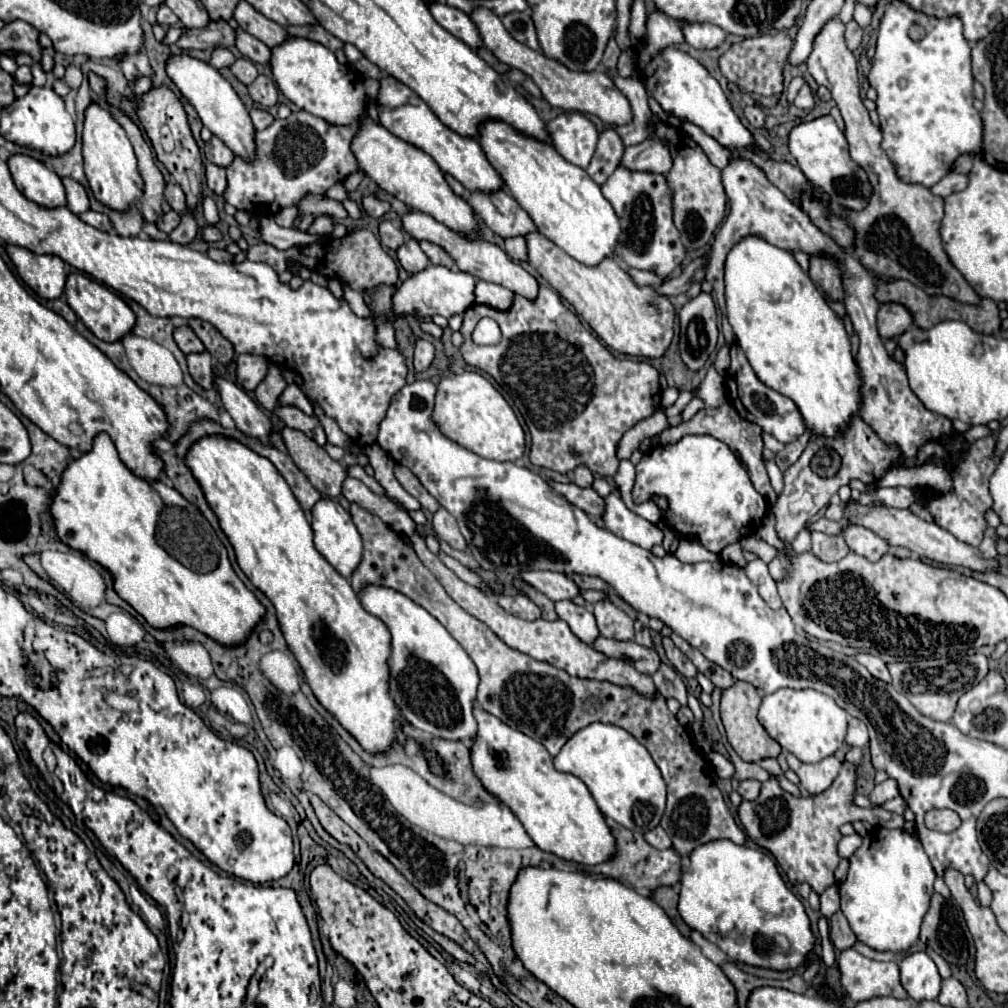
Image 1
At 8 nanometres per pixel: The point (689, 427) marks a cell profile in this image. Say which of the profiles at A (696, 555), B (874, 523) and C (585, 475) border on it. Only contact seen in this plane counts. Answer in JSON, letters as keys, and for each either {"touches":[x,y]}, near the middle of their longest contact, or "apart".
{"A":"apart","B":"apart","C":"apart"}

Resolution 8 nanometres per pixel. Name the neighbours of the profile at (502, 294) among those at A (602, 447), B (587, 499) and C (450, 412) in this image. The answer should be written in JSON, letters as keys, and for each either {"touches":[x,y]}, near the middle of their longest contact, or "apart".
{"A":{"touches":[495,307]},"B":"apart","C":"apart"}

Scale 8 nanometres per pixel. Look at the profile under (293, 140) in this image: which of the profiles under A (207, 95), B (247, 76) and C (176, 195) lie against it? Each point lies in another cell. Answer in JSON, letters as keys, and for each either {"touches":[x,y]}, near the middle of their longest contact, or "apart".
{"A":{"touches":[255,152]},"B":"apart","C":"apart"}

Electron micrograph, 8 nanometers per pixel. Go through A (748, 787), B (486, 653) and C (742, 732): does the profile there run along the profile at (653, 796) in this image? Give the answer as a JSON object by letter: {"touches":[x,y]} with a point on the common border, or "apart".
{"A":"apart","B":{"touches":[639,743]},"C":"apart"}

